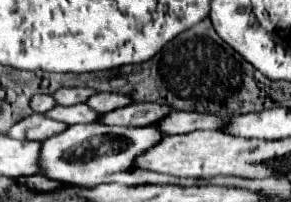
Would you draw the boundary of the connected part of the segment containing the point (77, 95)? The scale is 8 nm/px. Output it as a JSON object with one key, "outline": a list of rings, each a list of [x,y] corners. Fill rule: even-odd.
{"outline":[[[61,88],[61,90],[53,92],[53,98],[61,106],[73,106],[73,104],[85,102],[93,94],[95,94],[95,90],[91,90],[91,88]]]}

